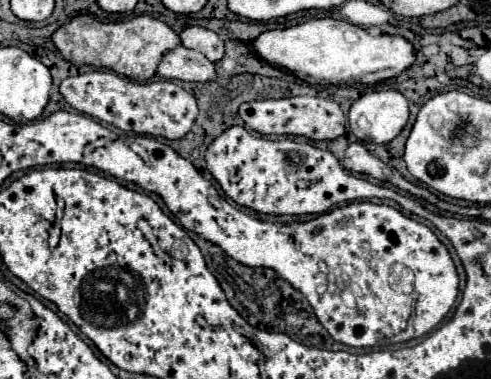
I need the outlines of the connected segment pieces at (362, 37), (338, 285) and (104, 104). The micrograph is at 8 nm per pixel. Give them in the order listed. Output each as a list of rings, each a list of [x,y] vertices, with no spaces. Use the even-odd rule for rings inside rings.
[[[334,18],[308,20],[290,28],[266,30],[254,38],[250,46],[254,54],[266,64],[284,68],[308,84],[376,84],[380,80],[398,76],[414,64],[414,48],[408,40],[388,34],[374,38],[364,28]]]
[[[352,202],[318,216],[318,284],[326,286],[326,292],[318,294],[318,320],[334,340],[354,348],[390,346],[420,338],[444,320],[458,296],[458,272],[436,234],[400,210],[374,202]],[[396,262],[414,270],[416,284],[412,294],[396,294],[390,288],[388,272]]]
[[[112,70],[86,72],[62,80],[60,94],[64,100],[82,114],[108,122],[124,132],[136,132],[144,136],[160,136],[166,140],[178,140],[186,136],[198,116],[198,104],[190,92],[170,80],[134,82]]]

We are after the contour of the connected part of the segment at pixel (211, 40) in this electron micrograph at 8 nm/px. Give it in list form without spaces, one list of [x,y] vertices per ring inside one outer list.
[[[188,26],[180,34],[180,40],[182,40],[182,46],[192,48],[192,50],[204,54],[210,62],[218,62],[224,56],[224,42],[222,42],[222,38],[216,32],[206,30],[202,26]]]

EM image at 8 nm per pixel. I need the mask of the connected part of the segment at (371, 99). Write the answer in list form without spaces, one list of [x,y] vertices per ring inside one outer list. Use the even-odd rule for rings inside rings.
[[[380,90],[360,96],[348,114],[352,134],[362,142],[388,144],[408,122],[408,100],[398,90]]]

